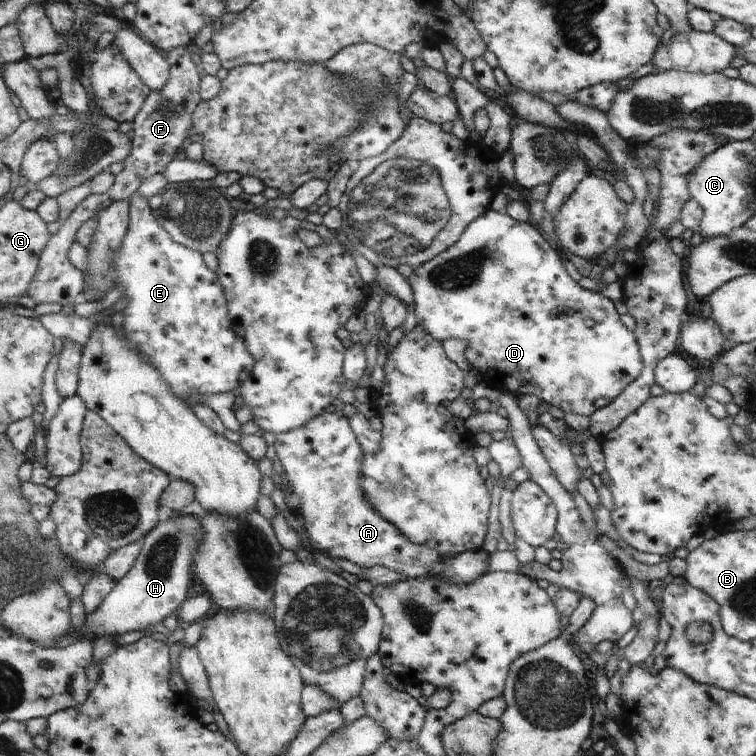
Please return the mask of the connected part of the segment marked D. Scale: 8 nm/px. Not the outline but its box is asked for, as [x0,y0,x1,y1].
[408,208,645,418]

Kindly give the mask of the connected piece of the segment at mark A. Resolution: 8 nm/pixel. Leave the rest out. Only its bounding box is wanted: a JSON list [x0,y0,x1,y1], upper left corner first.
[274,409,445,579]

